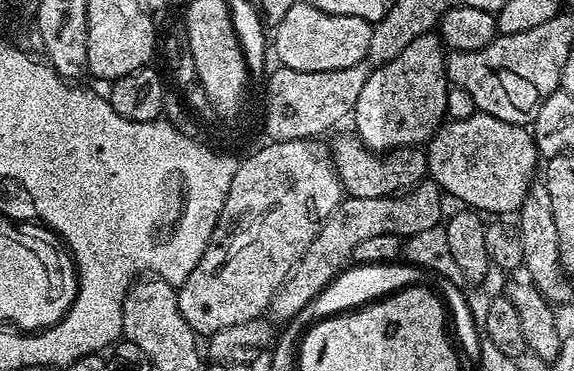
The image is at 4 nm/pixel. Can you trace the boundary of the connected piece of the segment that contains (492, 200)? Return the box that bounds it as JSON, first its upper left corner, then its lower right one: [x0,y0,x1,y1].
[425,110,541,214]

